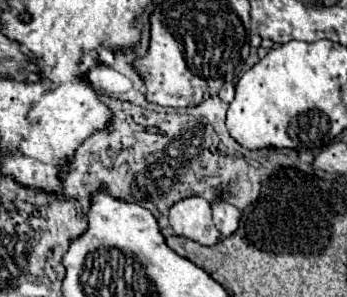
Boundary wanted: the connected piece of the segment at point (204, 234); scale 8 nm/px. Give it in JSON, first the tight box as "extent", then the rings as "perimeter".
{"extent":[169,197,221,245],"perimeter":[[[189,197],[169,209],[169,225],[175,235],[193,239],[201,245],[215,245],[221,239],[211,219],[211,205],[201,197]]]}

